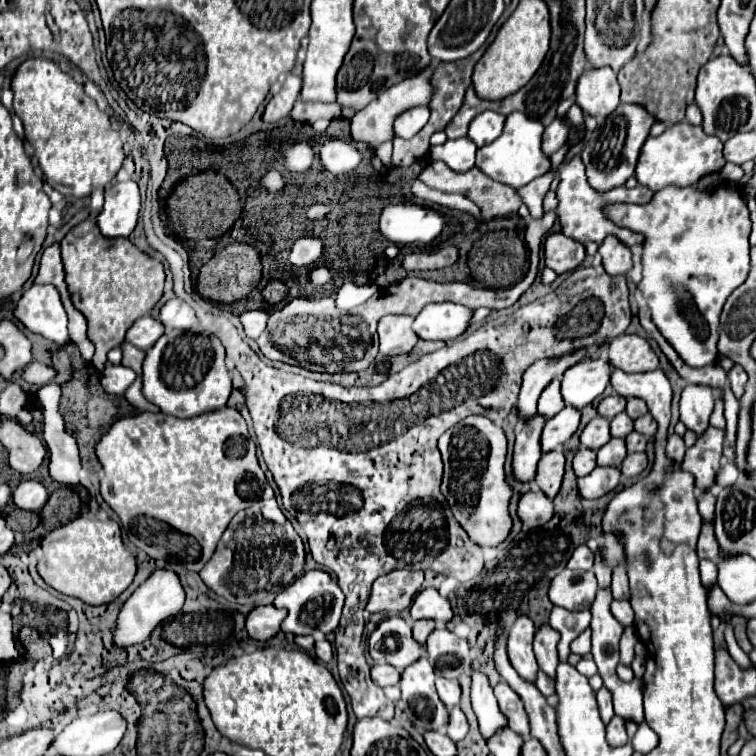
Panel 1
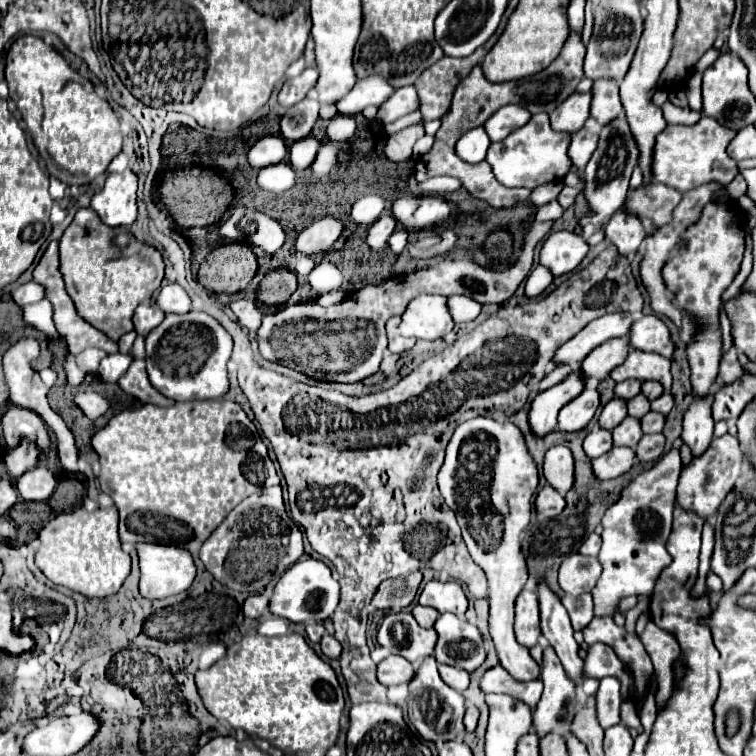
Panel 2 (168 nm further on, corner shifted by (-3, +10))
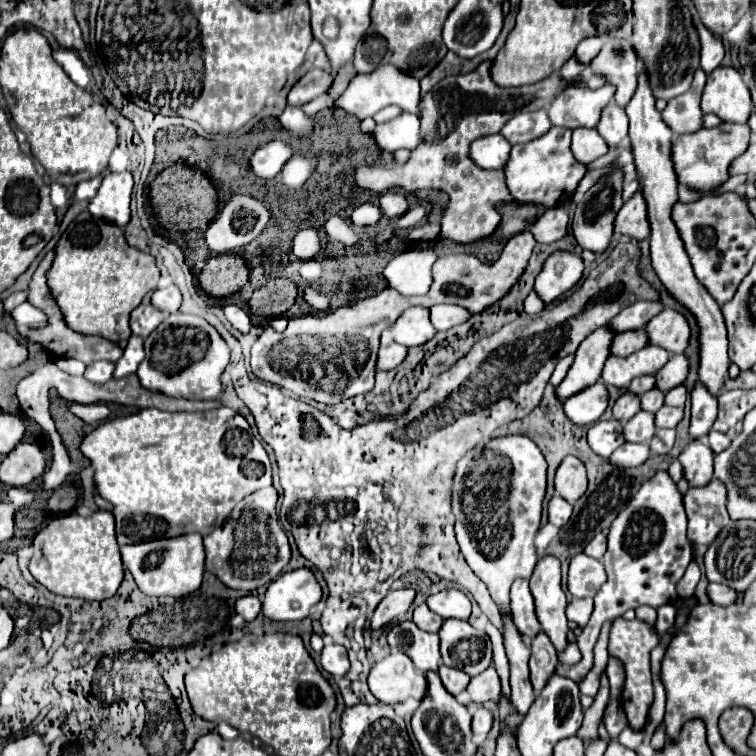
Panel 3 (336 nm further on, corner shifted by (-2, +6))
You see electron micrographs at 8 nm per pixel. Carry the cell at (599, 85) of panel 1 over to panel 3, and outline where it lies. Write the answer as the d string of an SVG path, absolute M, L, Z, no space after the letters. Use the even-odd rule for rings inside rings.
M614 102L606 104L606 108L602 108L598 132L606 140L608 146L616 146L622 138L626 138L628 136L628 116L624 108L618 108L618 104Z

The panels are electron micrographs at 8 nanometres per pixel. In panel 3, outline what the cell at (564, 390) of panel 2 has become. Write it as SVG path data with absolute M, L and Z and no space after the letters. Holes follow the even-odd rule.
M606 326L592 332L576 350L574 364L570 366L566 378L554 388L554 394L560 402L578 394L582 388L596 384L600 380L600 372L608 358L608 346L614 338L614 332Z

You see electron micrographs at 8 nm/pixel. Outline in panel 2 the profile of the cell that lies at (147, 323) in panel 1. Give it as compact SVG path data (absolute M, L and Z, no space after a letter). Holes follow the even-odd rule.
M139 304L135 314L133 314L133 324L135 324L135 332L141 336L147 336L155 326L159 326L163 322L165 314L151 306L151 304Z

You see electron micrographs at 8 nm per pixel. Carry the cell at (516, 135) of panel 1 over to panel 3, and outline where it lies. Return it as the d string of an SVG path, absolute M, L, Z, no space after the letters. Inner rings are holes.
M552 126L546 136L540 136L538 140L530 140L528 144L516 144L510 150L510 160L504 164L504 176L506 176L506 186L510 194L524 204L542 204L548 208L562 206L568 202L586 174L586 166L576 162L572 152L570 152L570 128L560 128Z

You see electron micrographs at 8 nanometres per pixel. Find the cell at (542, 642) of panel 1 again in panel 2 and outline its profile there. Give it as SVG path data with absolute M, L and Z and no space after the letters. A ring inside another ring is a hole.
M551 646L543 650L541 680L545 684L545 690L537 708L533 710L533 732L539 738L543 738L553 730L569 728L577 714L575 684L565 674Z

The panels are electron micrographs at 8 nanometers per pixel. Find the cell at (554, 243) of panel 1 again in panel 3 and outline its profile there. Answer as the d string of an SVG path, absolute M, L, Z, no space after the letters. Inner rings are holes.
M556 250L546 258L542 272L536 276L534 290L544 300L544 304L550 304L552 300L568 292L580 280L582 272L584 262L578 254L568 250Z

